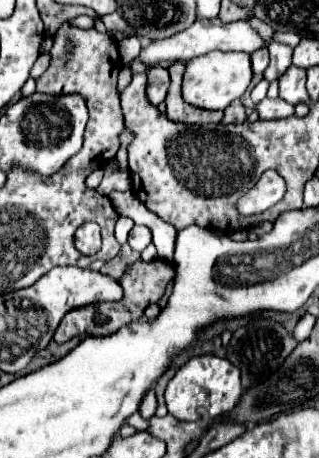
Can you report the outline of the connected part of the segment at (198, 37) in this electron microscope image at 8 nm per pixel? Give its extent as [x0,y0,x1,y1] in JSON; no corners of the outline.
[140,17,300,65]

